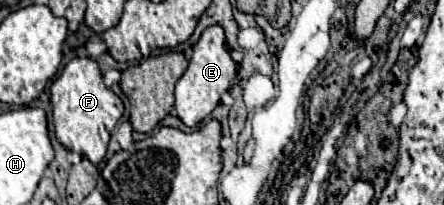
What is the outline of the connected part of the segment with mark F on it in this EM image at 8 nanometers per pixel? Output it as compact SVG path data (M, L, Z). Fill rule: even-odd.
M90 56L72 58L50 86L50 104L58 142L98 164L106 154L110 130L124 112L122 100L110 88L106 88L98 62Z

